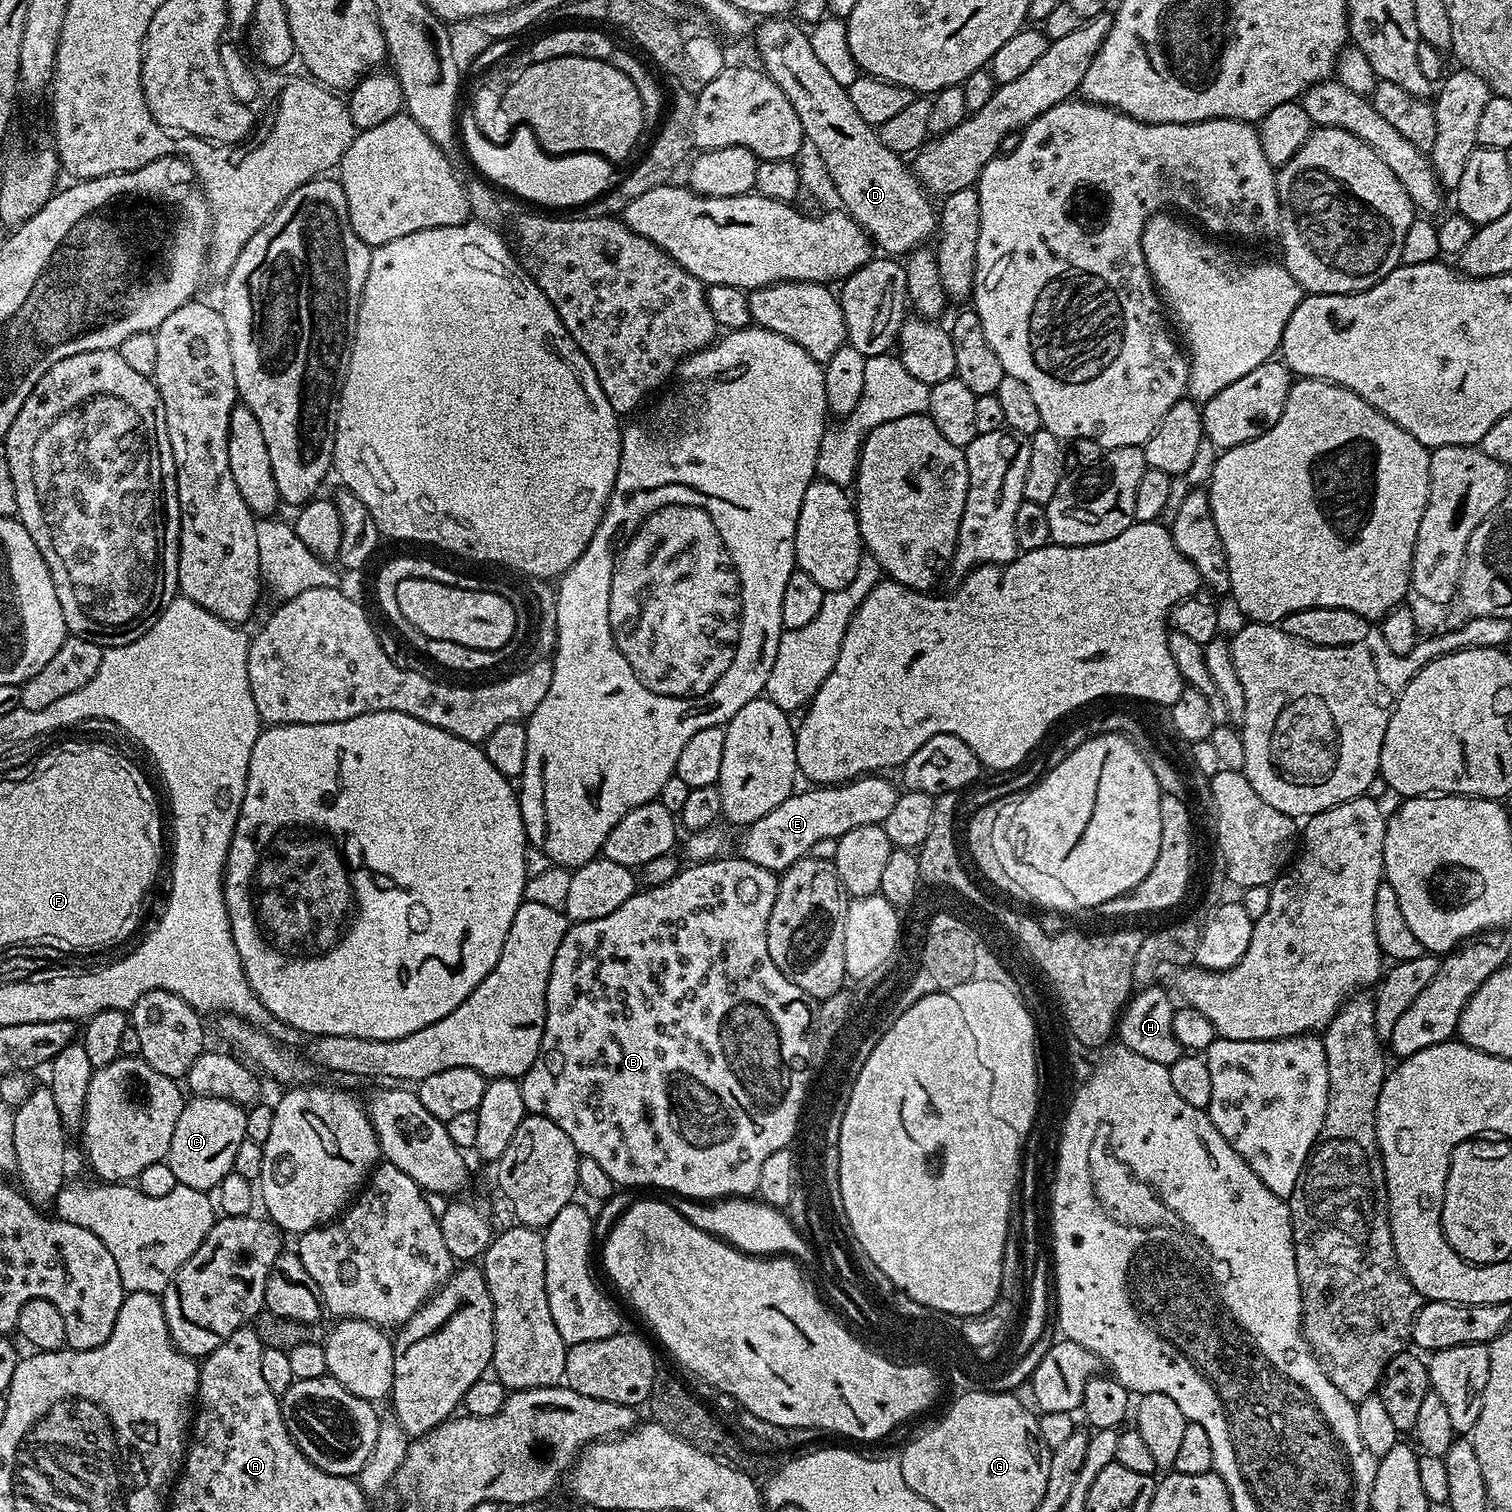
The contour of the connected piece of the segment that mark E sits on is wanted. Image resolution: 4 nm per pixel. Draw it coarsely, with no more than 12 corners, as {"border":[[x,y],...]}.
{"border":[[880,774],[797,791],[741,831],[739,859],[783,874],[822,838],[883,825]]}

